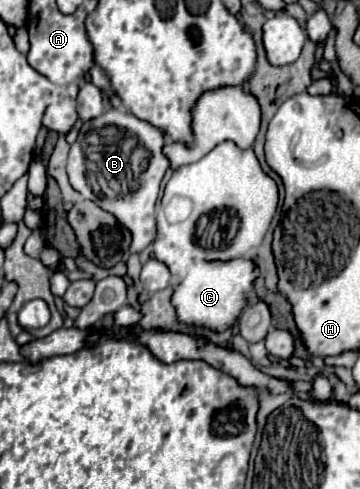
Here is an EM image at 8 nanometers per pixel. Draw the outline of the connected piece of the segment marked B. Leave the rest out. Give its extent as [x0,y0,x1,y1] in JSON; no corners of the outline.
[67,108,169,254]

